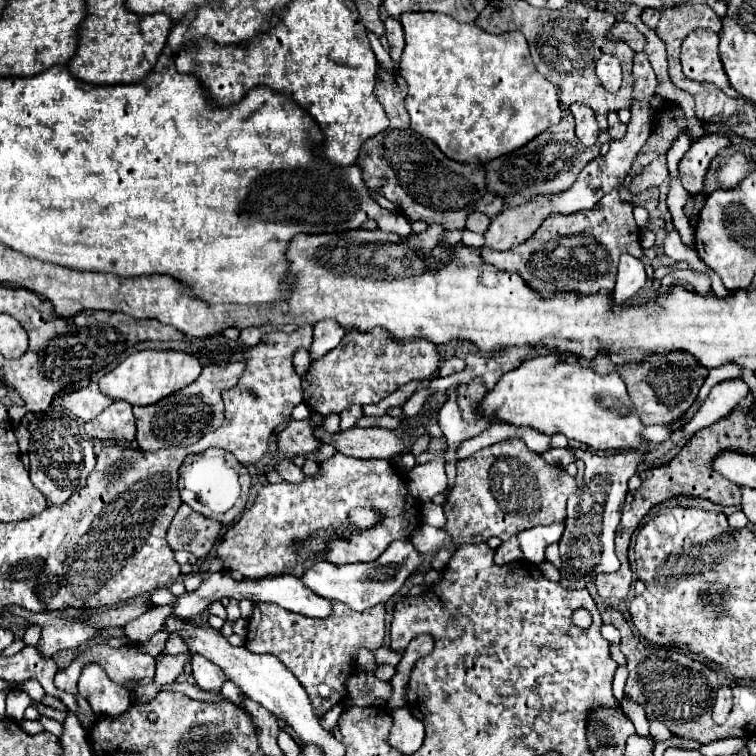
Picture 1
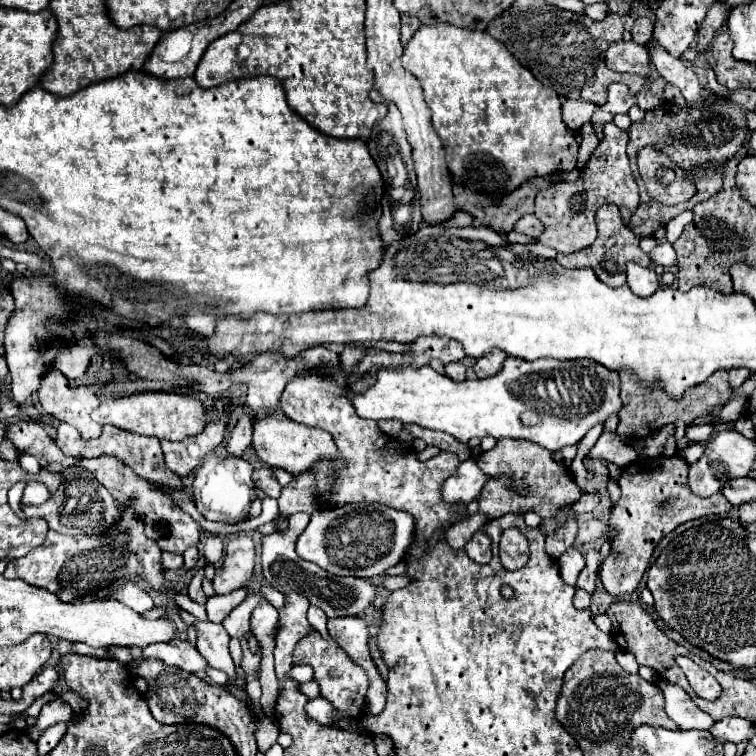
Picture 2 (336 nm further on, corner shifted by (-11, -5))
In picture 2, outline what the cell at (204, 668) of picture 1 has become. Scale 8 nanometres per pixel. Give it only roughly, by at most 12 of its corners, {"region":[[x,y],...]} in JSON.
{"region":[[178,637],[144,647],[144,659],[160,659],[188,673],[202,673],[208,661]]}

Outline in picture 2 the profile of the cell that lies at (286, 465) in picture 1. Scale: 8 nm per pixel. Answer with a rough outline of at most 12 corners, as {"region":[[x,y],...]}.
{"region":[[270,467],[256,469],[256,487],[280,497],[280,483]]}

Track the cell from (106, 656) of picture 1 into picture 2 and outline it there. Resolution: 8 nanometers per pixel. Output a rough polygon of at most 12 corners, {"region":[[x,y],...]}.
{"region":[[62,699],[42,707],[38,723],[26,733],[36,741],[44,727],[72,719],[72,707]]}

